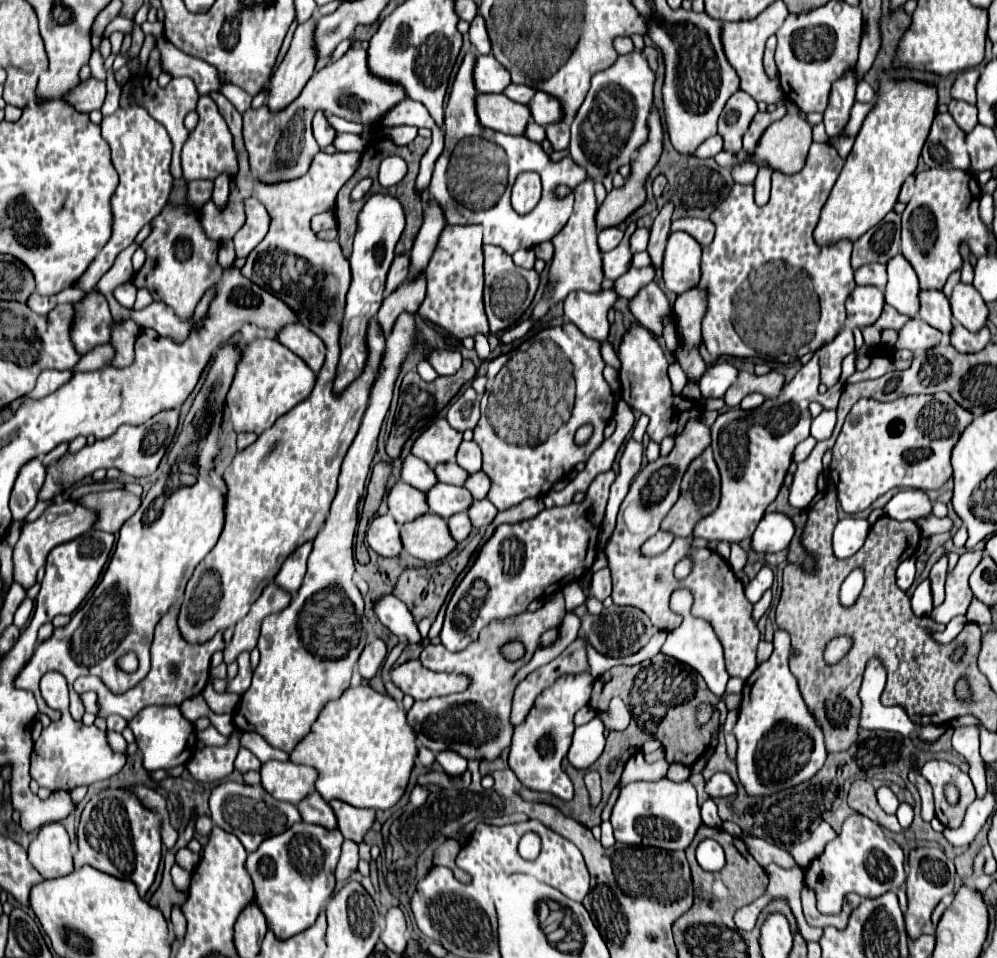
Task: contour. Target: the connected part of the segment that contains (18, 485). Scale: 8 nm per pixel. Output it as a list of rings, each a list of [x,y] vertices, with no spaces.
[[[33,458],[27,464],[23,464],[11,490],[9,508],[13,520],[23,520],[33,510],[43,482],[45,482],[45,466],[41,464],[41,458]]]

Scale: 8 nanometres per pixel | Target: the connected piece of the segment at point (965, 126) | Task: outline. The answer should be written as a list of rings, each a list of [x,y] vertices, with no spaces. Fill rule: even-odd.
[[[951,100],[949,102],[949,114],[953,116],[953,120],[957,122],[957,126],[963,132],[973,130],[973,126],[977,124],[977,108],[971,104],[965,104],[961,100]]]

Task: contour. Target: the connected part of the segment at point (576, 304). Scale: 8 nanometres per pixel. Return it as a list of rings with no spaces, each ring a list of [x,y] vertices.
[[[603,280],[599,292],[571,292],[565,298],[565,316],[587,336],[597,342],[605,342],[609,334],[607,312],[613,308],[617,294],[611,290],[613,282]]]

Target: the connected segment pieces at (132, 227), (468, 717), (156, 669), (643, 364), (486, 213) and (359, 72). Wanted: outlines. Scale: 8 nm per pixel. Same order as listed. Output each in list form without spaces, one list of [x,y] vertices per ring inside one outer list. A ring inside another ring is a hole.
[[[141,106],[117,108],[115,114],[103,118],[101,128],[103,128],[103,138],[111,146],[113,166],[119,174],[119,186],[111,200],[115,224],[113,224],[111,240],[105,244],[105,248],[97,254],[89,270],[75,284],[81,286],[83,290],[93,290],[99,278],[113,266],[117,254],[125,250],[129,244],[133,244],[139,230],[161,214],[173,186],[173,176],[169,174],[171,148],[173,148],[171,140],[167,136],[167,130],[155,118],[151,118],[145,108]]]
[[[555,592],[547,596],[545,604],[537,612],[523,612],[505,620],[491,620],[481,630],[479,638],[461,652],[449,652],[443,644],[437,646],[427,644],[419,656],[421,666],[433,672],[465,674],[469,678],[469,686],[465,692],[459,694],[415,702],[411,710],[407,710],[407,722],[409,726],[413,726],[417,734],[417,744],[429,748],[435,754],[449,748],[459,752],[467,760],[471,758],[493,760],[501,754],[501,750],[509,748],[513,736],[513,726],[509,724],[509,702],[513,698],[513,686],[517,686],[513,676],[523,664],[531,660],[533,652],[539,648],[541,634],[547,628],[561,626],[563,616],[565,616],[563,594]],[[513,640],[519,640],[525,646],[525,656],[515,662],[507,660],[500,650],[500,645]]]
[[[173,604],[169,608],[169,612],[159,620],[159,624],[155,628],[155,640],[153,640],[153,646],[151,646],[151,670],[137,686],[133,686],[131,690],[127,690],[123,694],[113,694],[103,684],[101,678],[81,676],[81,678],[75,680],[75,692],[95,690],[97,696],[99,696],[99,706],[101,706],[99,716],[107,718],[109,714],[117,714],[117,716],[125,718],[127,722],[131,718],[135,718],[145,706],[151,706],[151,704],[179,706],[183,700],[201,694],[205,684],[209,682],[209,662],[211,662],[213,652],[225,648],[223,634],[217,632],[211,640],[207,640],[203,644],[191,644],[181,636],[179,628],[177,628],[177,614],[179,614],[179,604]]]
[[[633,324],[621,338],[621,344],[617,348],[617,356],[621,360],[621,370],[619,370],[619,382],[621,382],[621,396],[623,400],[633,408],[639,410],[641,414],[649,416],[649,426],[647,434],[651,440],[661,442],[665,436],[677,436],[685,428],[685,422],[693,416],[701,416],[701,408],[697,402],[685,400],[685,398],[675,398],[671,394],[671,382],[667,376],[669,362],[653,336],[645,326]]]
[[[467,54],[463,58],[463,64],[449,92],[443,124],[445,150],[435,162],[429,192],[441,206],[447,224],[481,224],[485,244],[495,244],[501,246],[507,254],[515,254],[521,248],[529,250],[541,242],[549,242],[561,232],[573,212],[575,196],[571,192],[565,198],[557,198],[553,194],[553,188],[559,184],[567,184],[571,190],[575,190],[581,182],[585,182],[587,174],[569,156],[559,162],[551,162],[549,156],[543,152],[541,144],[531,142],[527,138],[505,136],[479,124],[473,104],[477,94],[473,86],[473,58],[475,54]],[[449,144],[455,144],[451,156]],[[525,170],[535,170],[541,176],[545,196],[541,196],[539,204],[529,214],[521,216],[511,206],[509,188],[515,178]]]
[[[349,48],[339,60],[317,70],[305,84],[301,94],[283,110],[271,112],[267,104],[243,114],[243,144],[249,156],[249,168],[255,180],[265,184],[289,182],[301,178],[317,154],[317,142],[311,134],[311,120],[319,108],[329,108],[335,116],[349,116],[351,122],[375,124],[389,106],[395,106],[405,98],[401,86],[381,82],[369,74],[367,52],[363,48]]]

